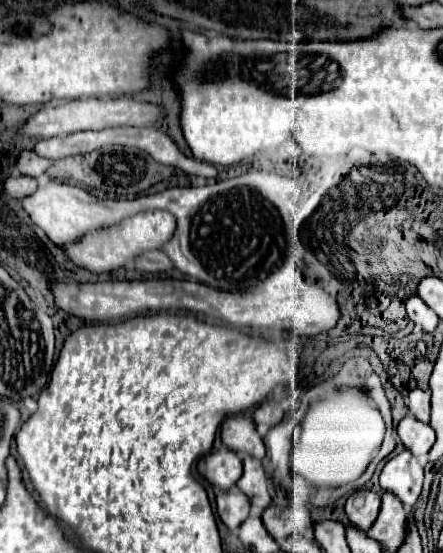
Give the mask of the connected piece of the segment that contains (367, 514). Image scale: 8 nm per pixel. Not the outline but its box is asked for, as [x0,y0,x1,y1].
[346,490,380,530]

